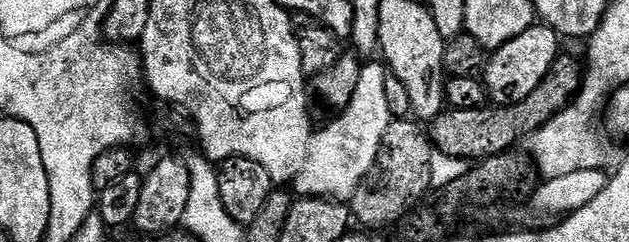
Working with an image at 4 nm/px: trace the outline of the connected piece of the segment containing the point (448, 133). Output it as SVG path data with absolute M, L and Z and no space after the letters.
M567 53L560 54L555 60L551 72L521 101L512 107L497 107L488 105L481 109L465 109L464 111L444 110L436 119L430 120L429 134L434 150L445 153L460 161L482 161L498 155L506 155L519 142L530 140L533 133L544 127L557 113L561 113L576 95L581 86L581 67L575 64L575 59Z

